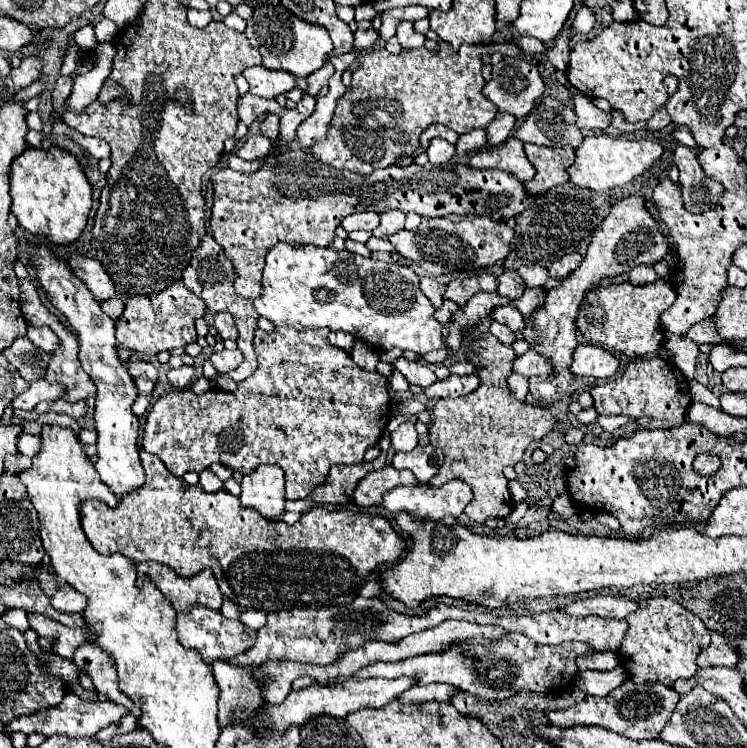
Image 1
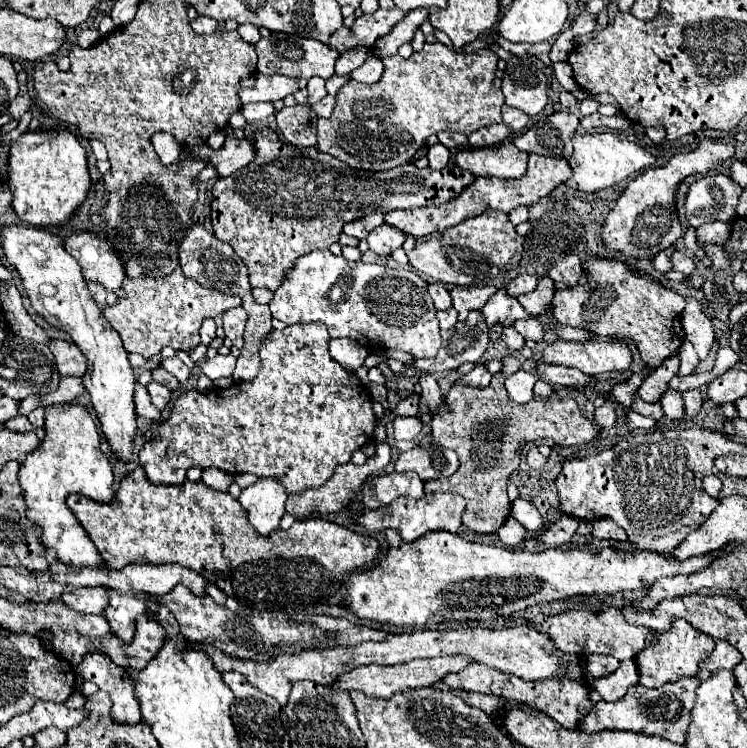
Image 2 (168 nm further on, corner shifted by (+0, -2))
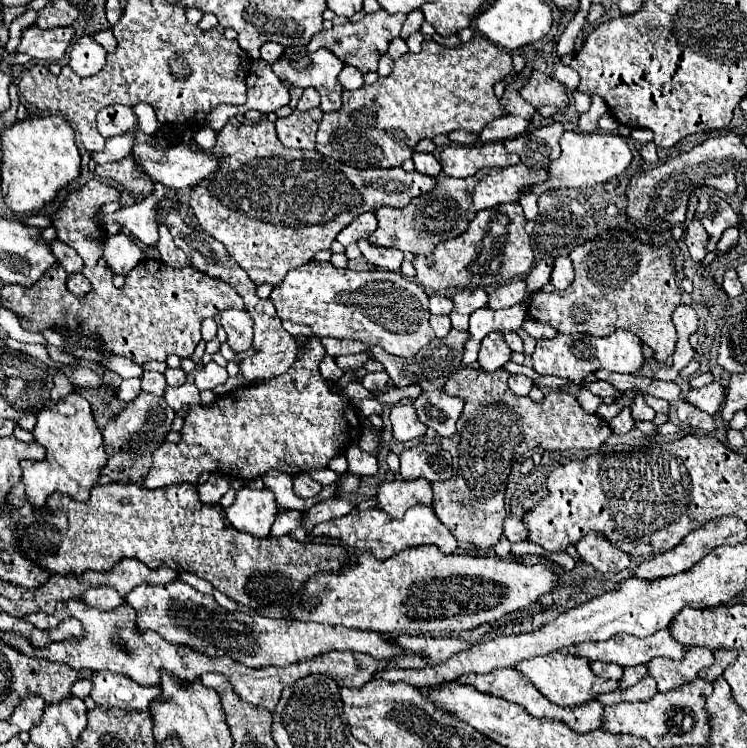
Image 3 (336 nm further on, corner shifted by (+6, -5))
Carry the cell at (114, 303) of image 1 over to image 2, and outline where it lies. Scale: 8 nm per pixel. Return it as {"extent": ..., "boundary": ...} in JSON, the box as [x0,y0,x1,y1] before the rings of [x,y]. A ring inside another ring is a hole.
{"extent":[89,282,117,306],"boundary":[[[89,282],[89,292],[93,296],[93,300],[101,306],[111,306],[111,304],[117,304],[117,296],[109,290],[105,290],[101,284],[97,282]]]}

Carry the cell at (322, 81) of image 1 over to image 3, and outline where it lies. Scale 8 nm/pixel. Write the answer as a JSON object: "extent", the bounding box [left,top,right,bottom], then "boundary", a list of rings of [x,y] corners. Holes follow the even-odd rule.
{"extent":[297,89,319,111],"boundary":[[[305,89],[303,97],[301,97],[299,103],[297,103],[297,109],[299,109],[299,111],[307,111],[307,109],[311,109],[311,107],[319,107],[319,93],[313,91],[313,89]]]}

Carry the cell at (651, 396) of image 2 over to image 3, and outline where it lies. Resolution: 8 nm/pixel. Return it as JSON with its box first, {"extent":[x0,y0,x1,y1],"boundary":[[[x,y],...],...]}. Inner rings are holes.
{"extent":[631,393,655,423],"boundary":[[[641,393],[635,397],[635,401],[631,405],[631,417],[635,423],[637,421],[653,421],[653,417],[655,417],[655,411],[645,403]]]}

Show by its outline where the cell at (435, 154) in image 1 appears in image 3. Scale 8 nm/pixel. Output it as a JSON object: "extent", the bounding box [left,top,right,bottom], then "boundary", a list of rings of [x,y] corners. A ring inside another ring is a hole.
{"extent":[413,153,441,177],"boundary":[[[415,153],[413,163],[415,163],[415,171],[419,171],[423,175],[437,177],[441,173],[441,165],[433,153]]]}

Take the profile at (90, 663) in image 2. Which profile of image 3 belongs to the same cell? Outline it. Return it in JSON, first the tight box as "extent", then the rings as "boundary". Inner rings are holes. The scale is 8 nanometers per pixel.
{"extent":[91,671,161,711],"boundary":[[[95,671],[93,677],[91,699],[103,709],[119,707],[145,711],[149,709],[149,703],[153,703],[153,699],[159,699],[159,695],[161,691],[157,691],[157,687],[141,687],[121,673]]]}

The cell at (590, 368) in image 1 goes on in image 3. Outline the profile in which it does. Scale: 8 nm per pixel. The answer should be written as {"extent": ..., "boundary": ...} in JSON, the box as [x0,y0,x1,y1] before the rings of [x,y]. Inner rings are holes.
{"extent":[531,329,645,385],"boundary":[[[617,329],[609,337],[591,337],[591,335],[583,335],[583,333],[573,333],[573,335],[559,333],[553,339],[541,339],[541,341],[537,341],[531,361],[533,361],[533,369],[539,375],[557,375],[557,377],[569,379],[577,385],[581,385],[583,379],[587,379],[597,369],[631,375],[631,373],[639,373],[641,367],[645,365],[643,341],[637,339],[637,335],[633,335],[629,331],[621,331],[621,329]]]}

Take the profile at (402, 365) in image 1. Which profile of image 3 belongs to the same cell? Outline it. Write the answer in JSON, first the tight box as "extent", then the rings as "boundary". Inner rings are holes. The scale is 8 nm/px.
{"extent":[413,391,465,437],"boundary":[[[423,391],[413,405],[421,423],[435,429],[439,437],[453,437],[455,423],[465,403],[461,397],[453,397],[443,391]]]}

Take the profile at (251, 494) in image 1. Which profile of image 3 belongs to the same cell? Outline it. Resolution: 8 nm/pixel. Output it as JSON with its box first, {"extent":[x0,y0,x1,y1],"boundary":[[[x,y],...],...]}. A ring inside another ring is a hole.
{"extent":[225,487,277,537],"boundary":[[[243,487],[237,491],[235,501],[225,509],[229,523],[243,533],[253,537],[267,537],[277,515],[277,501],[267,489],[249,489]]]}

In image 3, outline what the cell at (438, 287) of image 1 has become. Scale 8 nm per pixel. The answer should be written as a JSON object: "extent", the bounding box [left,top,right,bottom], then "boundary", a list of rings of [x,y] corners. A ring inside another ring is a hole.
{"extent":[429,293,453,315],"boundary":[[[431,293],[429,295],[429,309],[433,315],[449,315],[453,311],[453,301],[439,295],[439,293]]]}

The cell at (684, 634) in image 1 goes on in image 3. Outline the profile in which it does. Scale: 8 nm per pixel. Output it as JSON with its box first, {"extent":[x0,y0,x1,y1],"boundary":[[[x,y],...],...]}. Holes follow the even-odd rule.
{"extent":[647,647,713,691],"boundary":[[[689,647],[687,655],[681,661],[671,659],[653,659],[647,663],[649,677],[657,681],[659,691],[673,691],[697,677],[697,673],[705,667],[713,665],[713,651],[701,647]]]}

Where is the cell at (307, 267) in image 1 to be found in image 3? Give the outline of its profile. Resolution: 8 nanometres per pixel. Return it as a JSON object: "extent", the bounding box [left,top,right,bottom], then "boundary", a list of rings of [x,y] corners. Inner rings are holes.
{"extent":[271,263,435,357],"boundary":[[[305,263],[295,267],[285,275],[285,279],[273,289],[271,301],[281,319],[295,323],[305,323],[313,329],[317,337],[335,337],[335,339],[357,339],[363,343],[373,343],[383,347],[387,353],[397,357],[413,357],[421,347],[425,347],[435,331],[429,325],[429,297],[421,285],[407,281],[401,273],[393,271],[351,271],[335,269],[327,263]]]}

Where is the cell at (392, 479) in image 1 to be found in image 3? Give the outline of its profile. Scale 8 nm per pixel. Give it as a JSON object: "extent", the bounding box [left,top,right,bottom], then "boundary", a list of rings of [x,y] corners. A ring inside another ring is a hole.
{"extent":[377,479,433,519],"boundary":[[[427,479],[415,481],[391,481],[381,483],[377,493],[377,507],[395,519],[401,519],[407,509],[415,505],[431,505],[433,493]]]}

